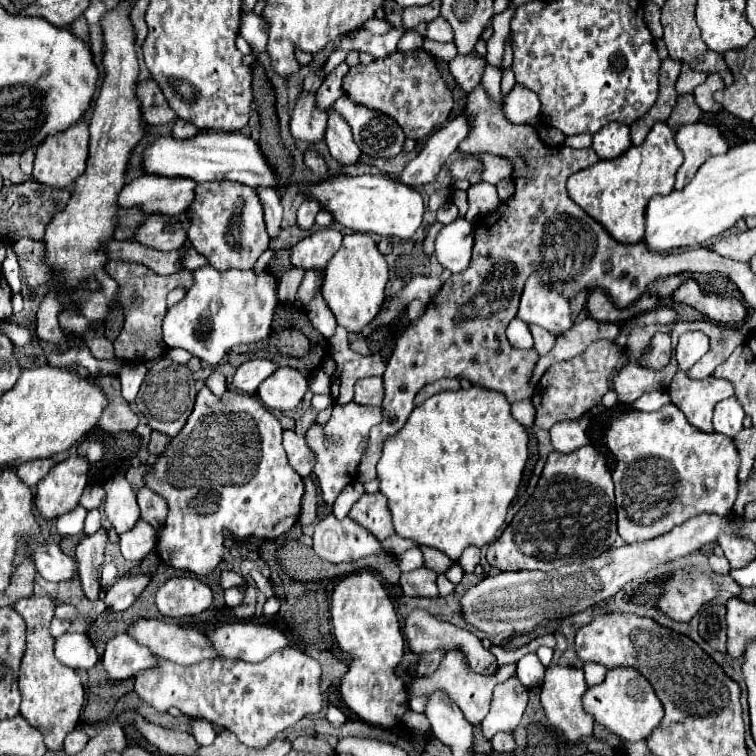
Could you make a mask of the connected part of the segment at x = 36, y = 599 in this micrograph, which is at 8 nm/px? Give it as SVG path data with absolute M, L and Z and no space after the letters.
M29 596L15 604L17 612L27 622L27 650L19 672L21 690L21 716L45 736L49 750L63 750L65 736L77 726L81 708L85 704L85 690L77 672L61 664L53 654L53 636L49 634L49 622L53 620L55 602L49 596Z

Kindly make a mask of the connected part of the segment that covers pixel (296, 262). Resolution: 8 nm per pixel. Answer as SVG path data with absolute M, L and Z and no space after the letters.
M317 230L291 248L291 264L295 268L325 268L327 260L341 246L343 234L337 230Z

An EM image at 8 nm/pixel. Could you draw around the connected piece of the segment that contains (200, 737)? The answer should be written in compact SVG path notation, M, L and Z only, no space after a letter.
M191 718L189 726L191 726L191 734L195 736L195 740L197 740L199 746L213 744L213 740L215 740L215 728L213 728L213 724L209 720L205 720L205 718Z

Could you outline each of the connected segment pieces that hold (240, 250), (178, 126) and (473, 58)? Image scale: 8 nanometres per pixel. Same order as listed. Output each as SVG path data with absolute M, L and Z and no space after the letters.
M229 180L197 184L195 198L187 212L191 218L191 226L187 230L189 242L199 254L207 258L209 266L219 272L231 268L251 270L257 258L269 248L269 236L263 222L263 206L253 188L245 188L243 184L233 184Z
M177 120L175 122L175 128L173 128L173 136L181 136L181 138L185 138L185 136L195 136L199 130L197 130L197 126L193 124L193 122L189 122L189 120Z
M479 54L455 56L449 62L449 70L451 70L455 82L459 84L459 88L465 90L465 92L471 92L479 84L479 80L481 80L485 64L487 64L487 60L481 58Z

